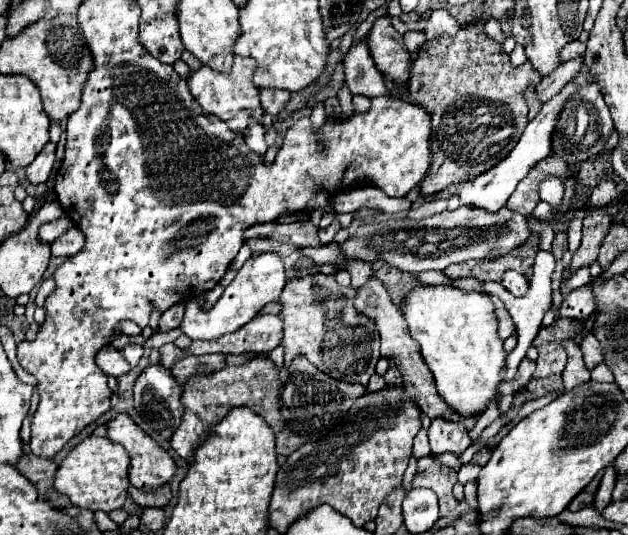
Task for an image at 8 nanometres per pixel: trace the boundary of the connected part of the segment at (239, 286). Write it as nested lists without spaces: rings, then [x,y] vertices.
[[[274,252],[256,254],[240,268],[240,272],[230,282],[230,286],[226,286],[224,294],[220,296],[220,300],[214,304],[212,310],[202,312],[198,306],[198,300],[188,300],[186,302],[186,314],[184,314],[184,320],[180,324],[180,330],[190,340],[216,340],[216,338],[222,338],[224,334],[236,332],[238,328],[248,324],[266,304],[278,300],[284,284],[286,284],[286,276],[284,276],[282,258]]]

